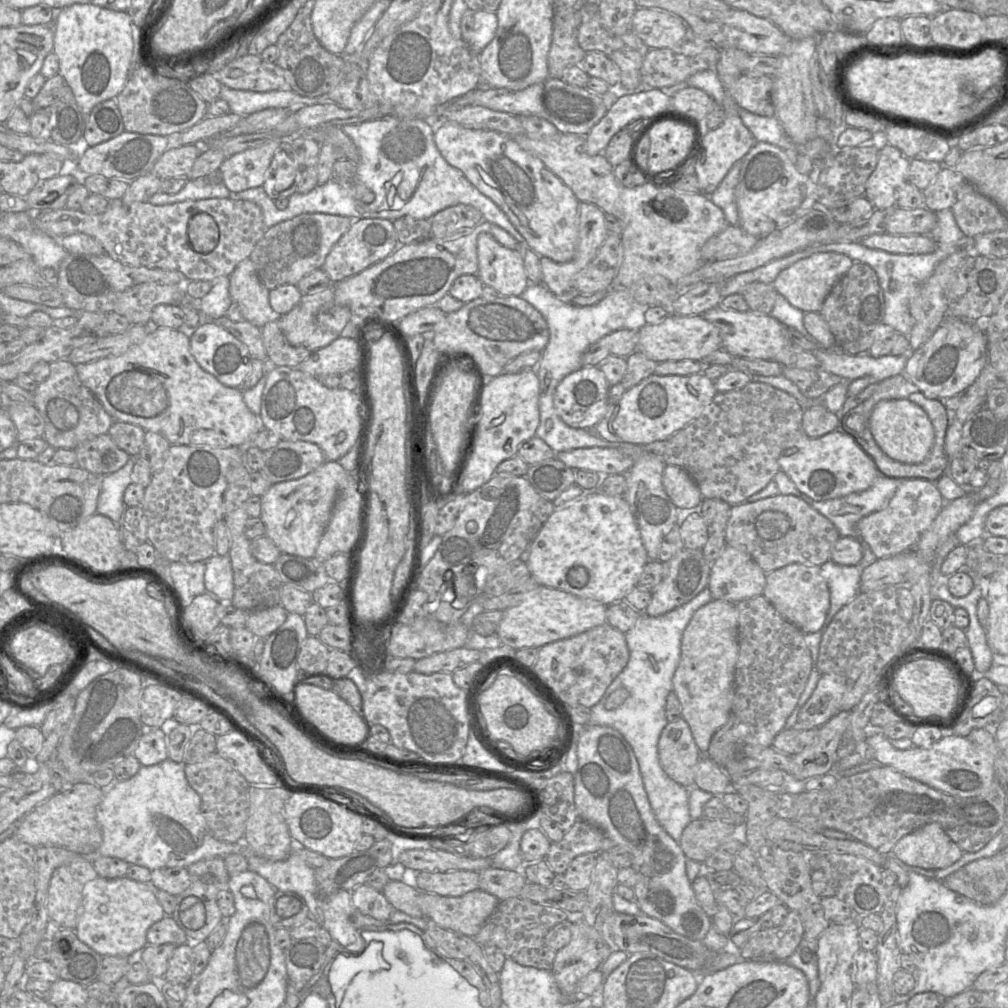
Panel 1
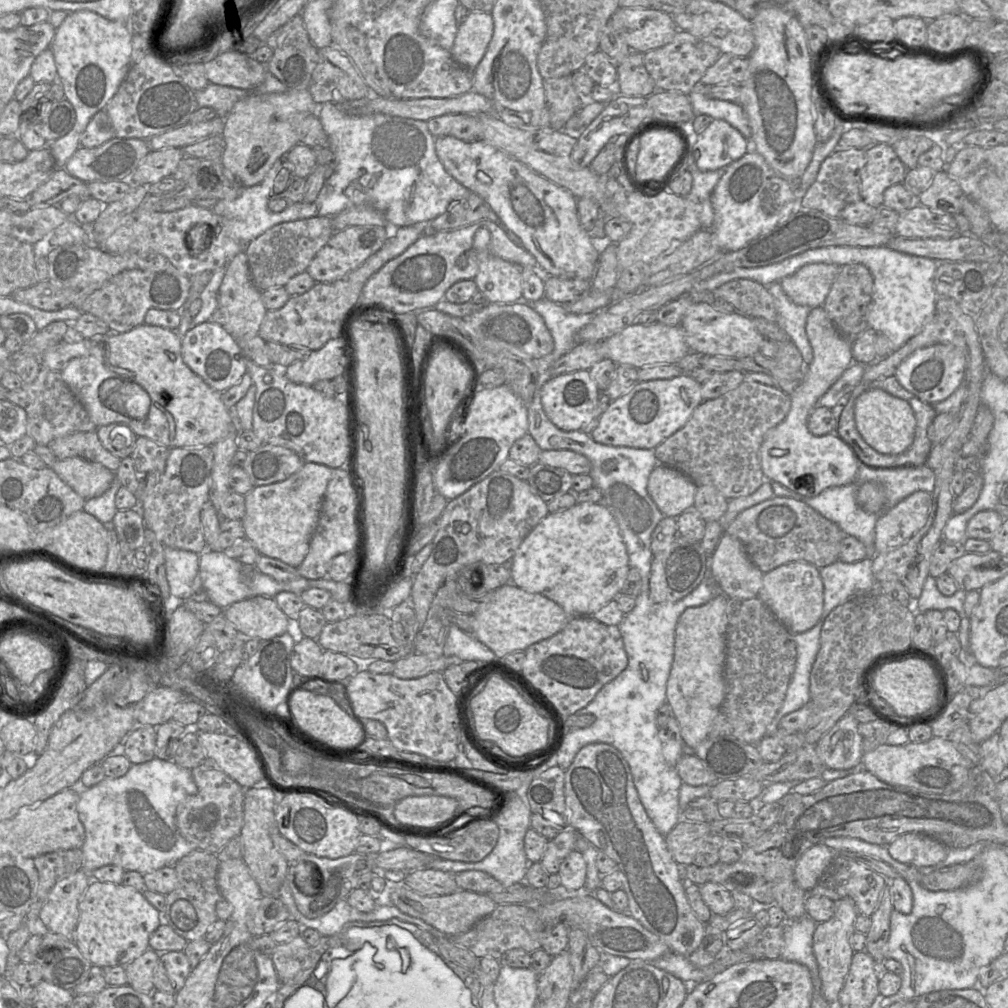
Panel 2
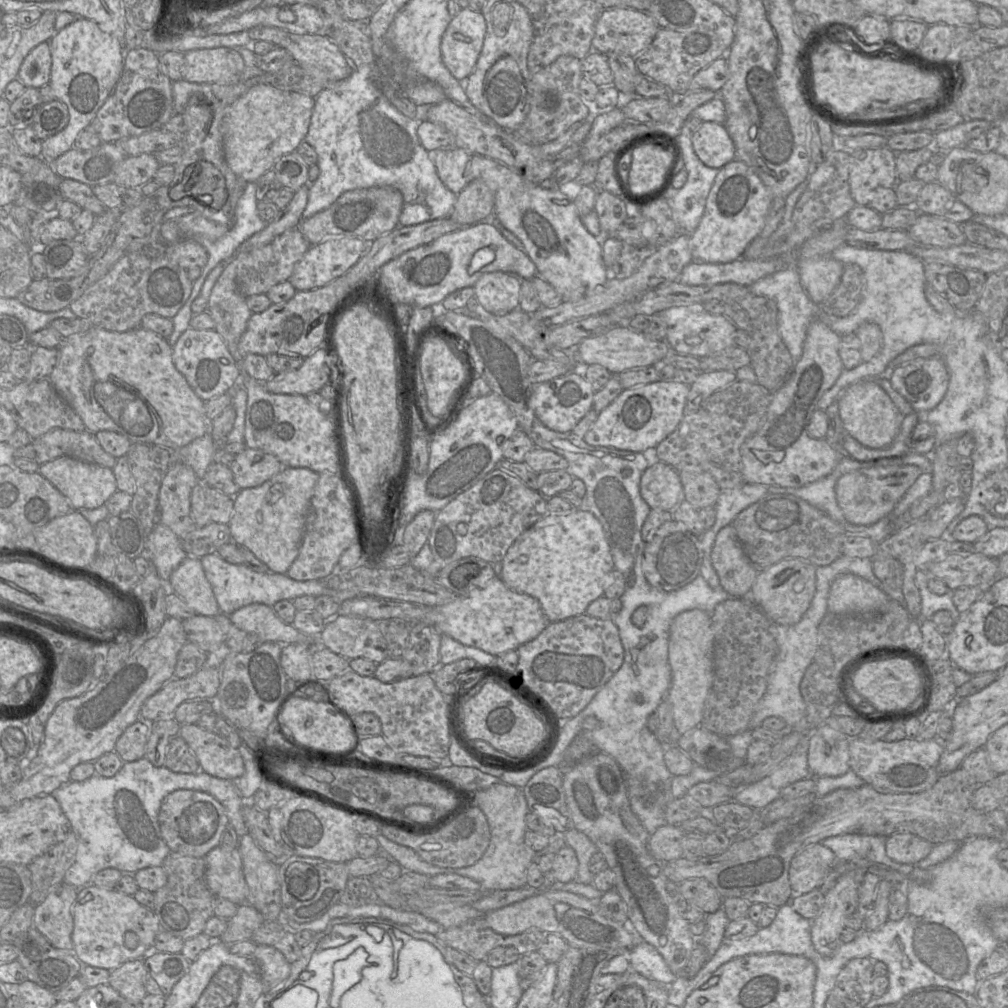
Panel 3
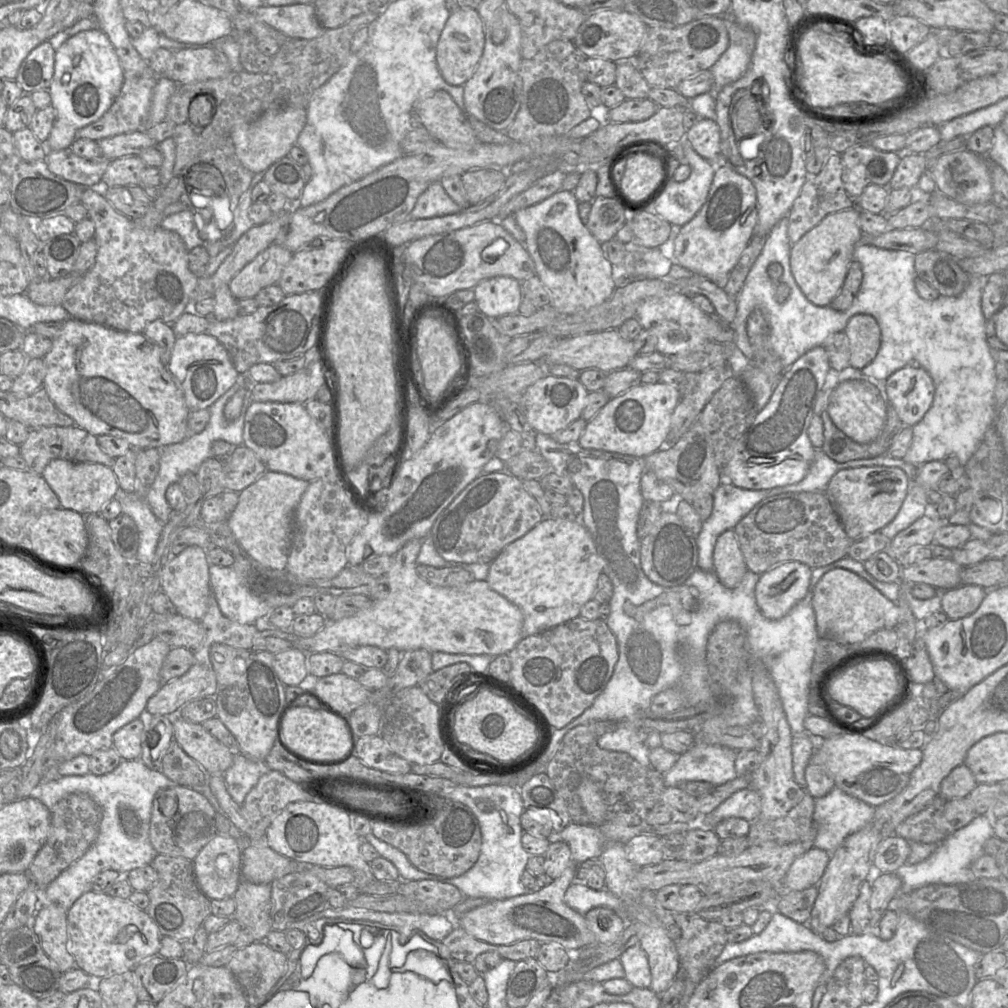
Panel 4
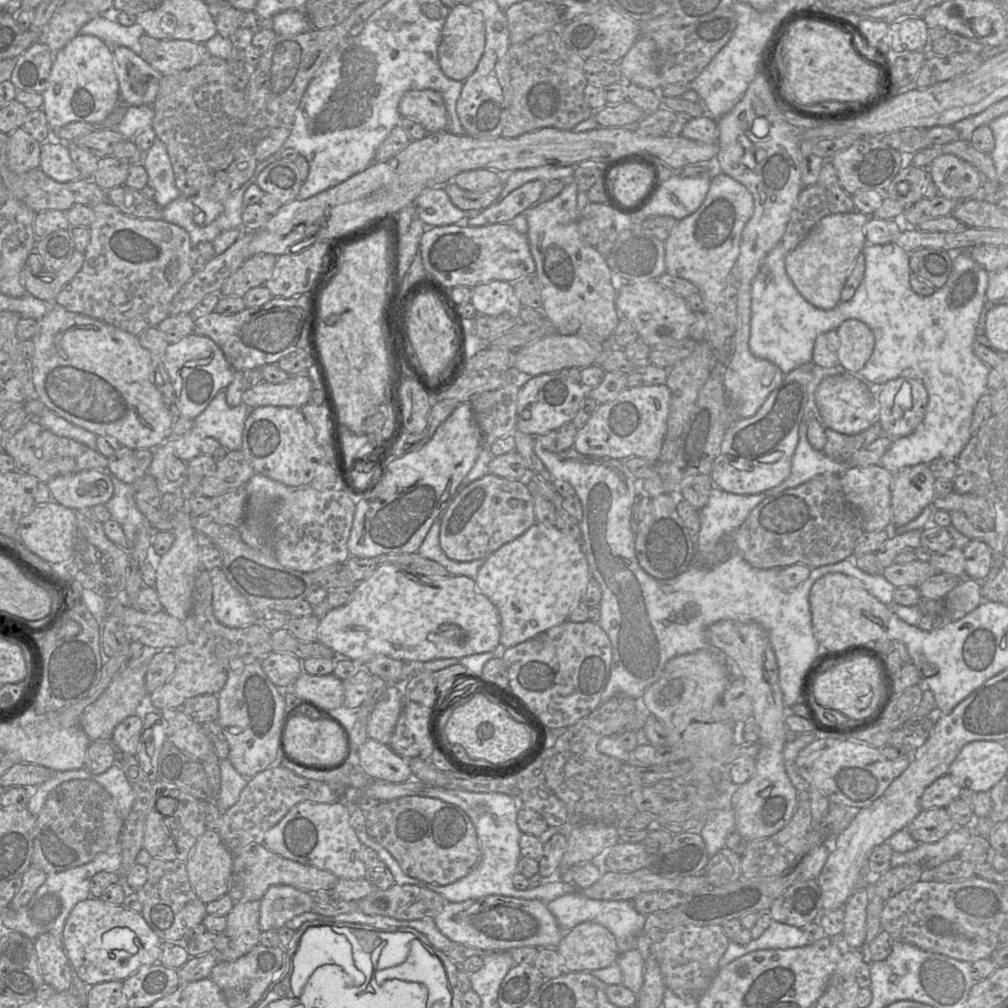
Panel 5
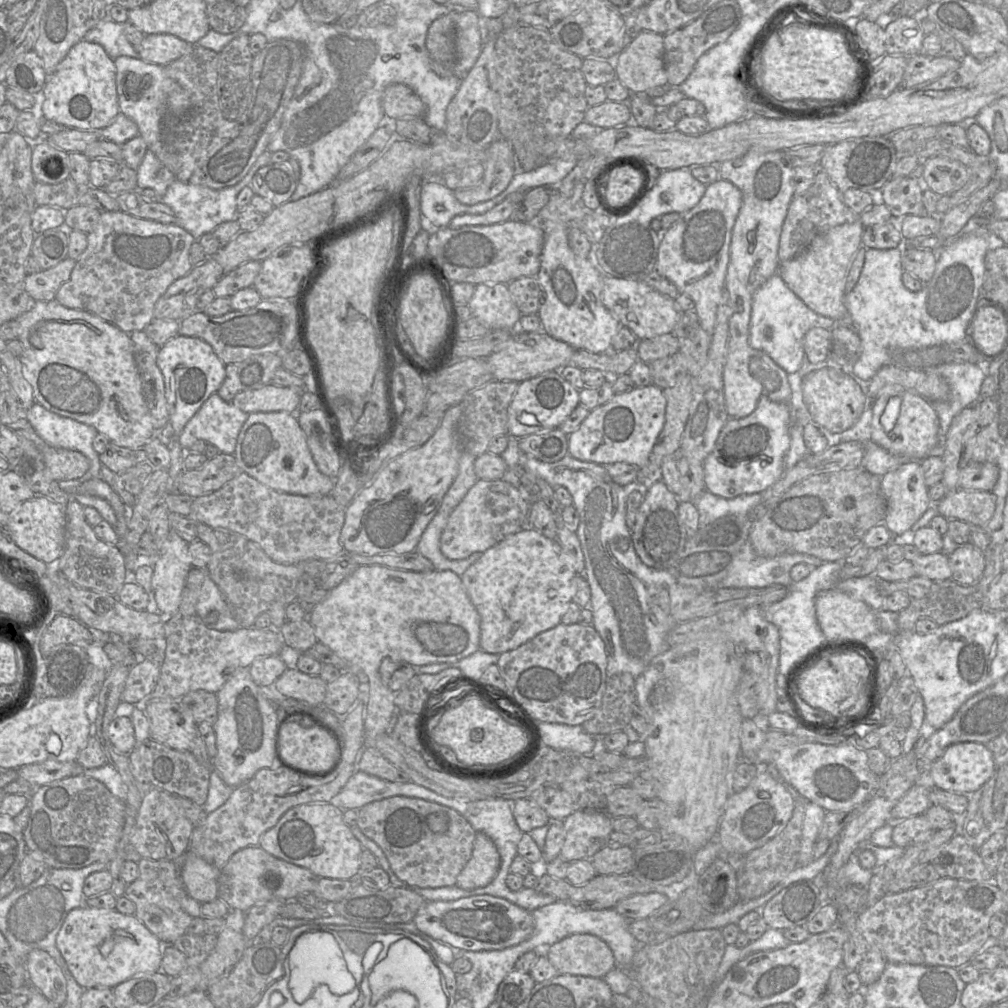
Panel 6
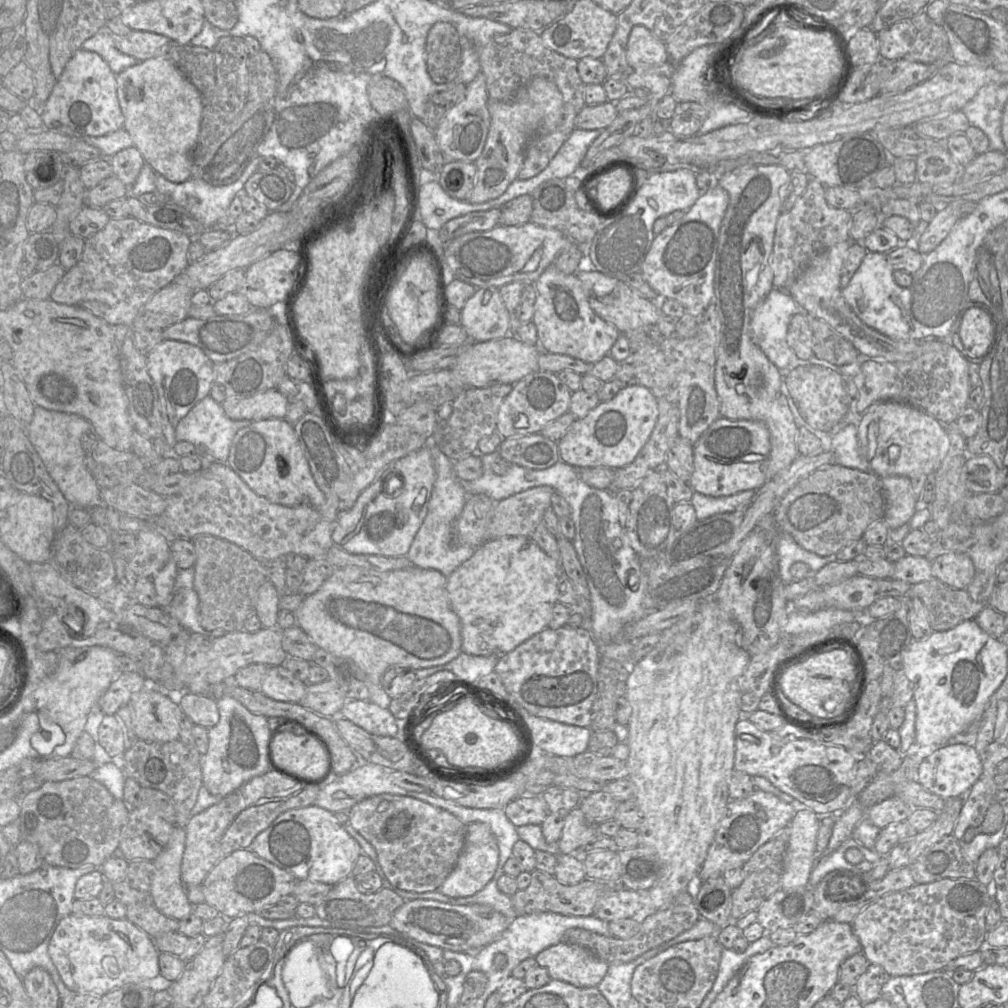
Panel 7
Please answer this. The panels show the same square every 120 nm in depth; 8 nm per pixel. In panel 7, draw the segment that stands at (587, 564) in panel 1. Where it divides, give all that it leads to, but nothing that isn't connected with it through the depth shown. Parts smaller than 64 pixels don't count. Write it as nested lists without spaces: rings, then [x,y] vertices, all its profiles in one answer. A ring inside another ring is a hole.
[[[516,536],[492,538],[476,548],[473,556],[447,577],[446,584],[450,605],[458,616],[461,624],[462,652],[474,656],[504,655],[513,651],[516,647],[526,642],[537,633],[548,628],[552,617],[552,609],[554,605],[558,603],[558,582],[561,574],[560,563],[549,557],[531,537]]]

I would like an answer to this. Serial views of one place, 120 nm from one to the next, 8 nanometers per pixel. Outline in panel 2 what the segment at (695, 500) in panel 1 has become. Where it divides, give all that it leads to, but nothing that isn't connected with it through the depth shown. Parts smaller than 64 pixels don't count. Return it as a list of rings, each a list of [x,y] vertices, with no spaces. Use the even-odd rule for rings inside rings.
[[[657,464],[650,473],[647,490],[664,516],[678,517],[694,508],[697,486],[682,472]]]

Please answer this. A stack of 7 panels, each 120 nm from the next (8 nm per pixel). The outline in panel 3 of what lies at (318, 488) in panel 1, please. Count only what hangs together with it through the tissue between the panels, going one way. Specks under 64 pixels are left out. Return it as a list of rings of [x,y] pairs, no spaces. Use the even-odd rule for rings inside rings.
[[[284,467],[263,484],[241,489],[234,496],[234,510],[229,522],[231,538],[238,546],[248,548],[272,573],[287,573],[296,559],[302,543],[310,501],[320,474],[308,468]]]

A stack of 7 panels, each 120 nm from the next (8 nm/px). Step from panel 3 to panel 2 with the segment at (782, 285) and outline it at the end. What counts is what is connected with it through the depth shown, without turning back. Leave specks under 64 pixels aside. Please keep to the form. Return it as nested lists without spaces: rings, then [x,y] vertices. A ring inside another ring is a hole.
[[[779,281],[766,285],[774,298],[777,324],[799,350],[806,365],[813,360],[813,349],[806,334],[806,321],[811,308],[795,304],[783,291]]]

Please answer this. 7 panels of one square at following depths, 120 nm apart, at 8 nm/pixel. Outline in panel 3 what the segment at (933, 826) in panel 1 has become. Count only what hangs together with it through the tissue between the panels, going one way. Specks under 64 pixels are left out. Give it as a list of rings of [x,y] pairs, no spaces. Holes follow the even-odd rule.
[[[897,833],[886,838],[886,854],[900,864],[914,865],[926,858],[933,844],[911,833]]]

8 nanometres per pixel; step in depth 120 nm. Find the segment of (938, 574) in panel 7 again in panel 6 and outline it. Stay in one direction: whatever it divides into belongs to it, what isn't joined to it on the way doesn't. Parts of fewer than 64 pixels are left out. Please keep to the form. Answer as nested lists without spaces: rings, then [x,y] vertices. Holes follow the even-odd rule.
[[[972,544],[958,546],[948,555],[951,578],[962,585],[972,585],[980,579],[985,568],[982,551]]]

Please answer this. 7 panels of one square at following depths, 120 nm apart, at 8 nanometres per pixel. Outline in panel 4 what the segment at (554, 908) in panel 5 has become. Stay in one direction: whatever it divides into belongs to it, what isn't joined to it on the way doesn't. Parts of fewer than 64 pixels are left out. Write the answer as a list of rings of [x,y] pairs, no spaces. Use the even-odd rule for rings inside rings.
[[[572,883],[565,892],[565,903],[578,913],[585,915],[596,907],[606,907],[630,920],[625,904],[607,889],[594,890],[578,883]]]

